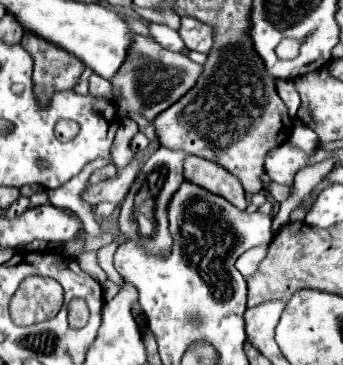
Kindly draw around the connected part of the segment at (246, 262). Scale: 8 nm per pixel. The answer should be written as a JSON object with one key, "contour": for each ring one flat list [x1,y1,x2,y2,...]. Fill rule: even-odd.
{"contour":[[262,245,262,247,256,247,256,249,246,251,244,255,238,257,238,261,236,261,236,269,238,269,244,277,254,275,256,269,258,269,258,263,260,263,260,261,264,259,264,255,266,255,266,249,268,249,268,245]]}

